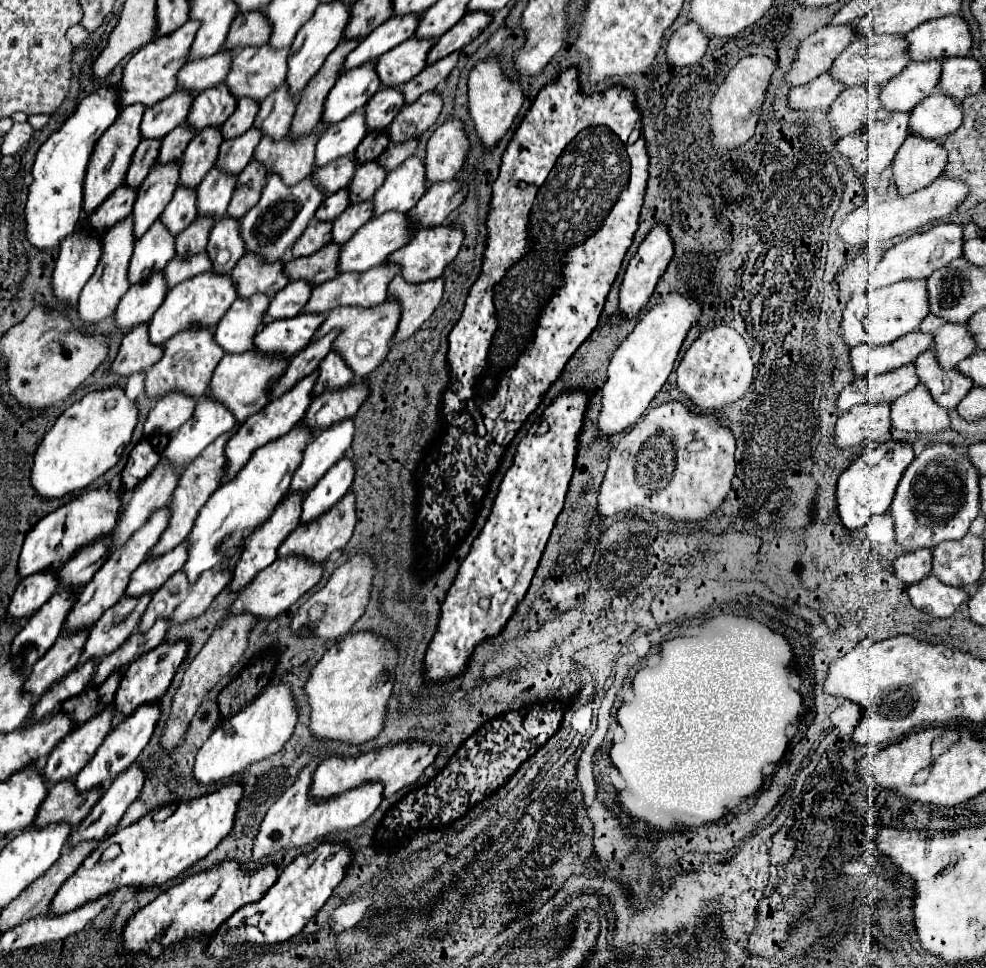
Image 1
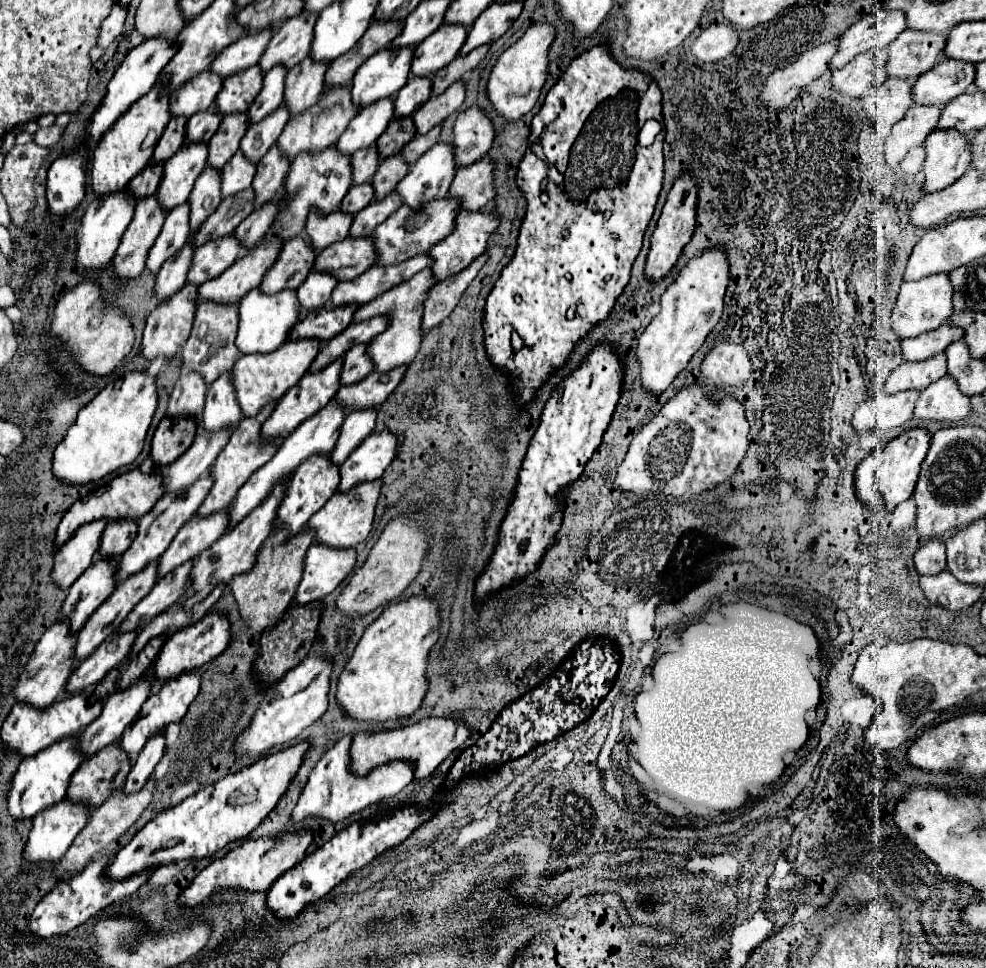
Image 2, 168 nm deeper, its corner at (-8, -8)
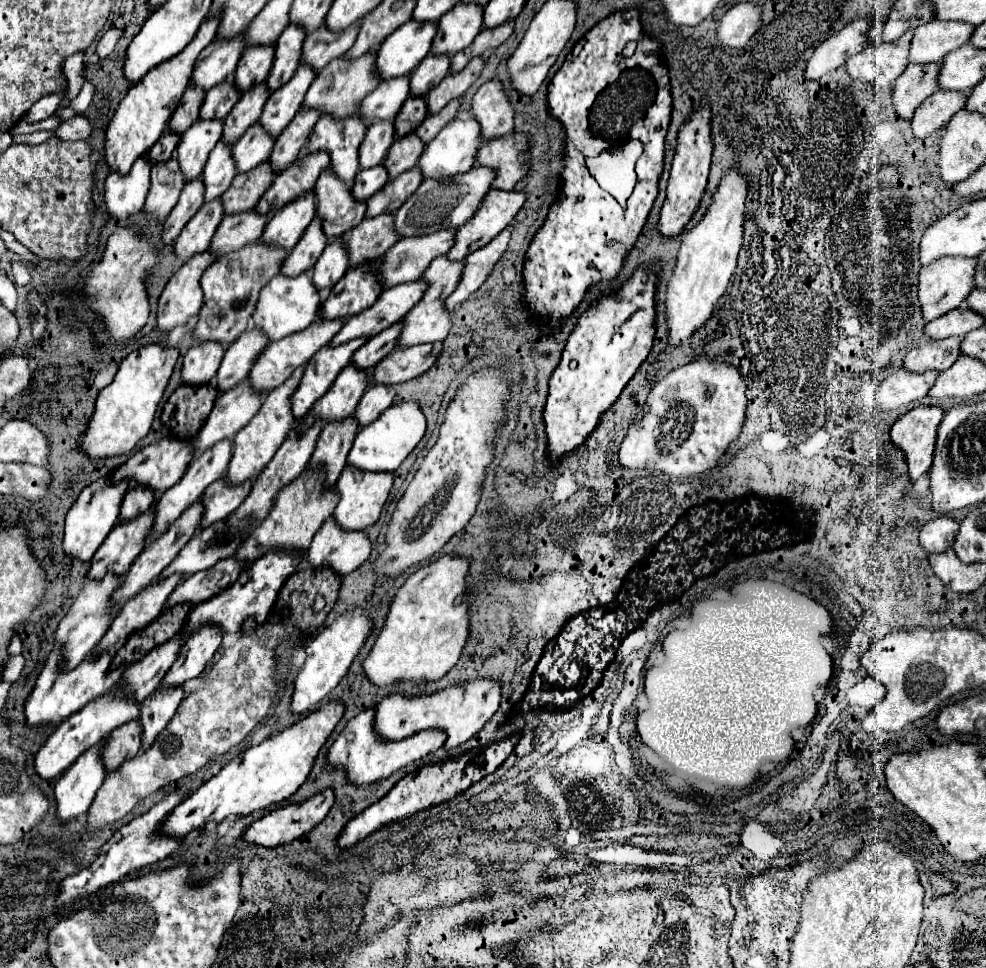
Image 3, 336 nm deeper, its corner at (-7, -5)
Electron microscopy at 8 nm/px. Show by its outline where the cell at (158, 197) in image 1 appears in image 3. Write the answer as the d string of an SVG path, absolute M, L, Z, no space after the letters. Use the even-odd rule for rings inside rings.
M198 118L182 134L182 140L176 148L176 160L180 162L180 168L186 180L200 176L208 160L208 154L212 152L216 142L222 138L222 126L224 126L222 120Z

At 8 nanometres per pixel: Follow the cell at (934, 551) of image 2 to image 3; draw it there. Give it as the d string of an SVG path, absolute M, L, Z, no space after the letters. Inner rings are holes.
M940 516L936 520L930 520L920 530L920 544L926 548L926 552L944 552L954 544L958 528L960 522L950 516Z

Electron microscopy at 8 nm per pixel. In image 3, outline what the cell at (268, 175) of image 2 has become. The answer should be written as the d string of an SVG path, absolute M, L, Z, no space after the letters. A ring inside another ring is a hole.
M302 108L294 116L294 120L288 124L288 128L284 128L284 132L278 136L278 140L274 144L274 152L270 156L270 164L272 164L274 172L280 172L298 160L320 114L322 112L316 108Z

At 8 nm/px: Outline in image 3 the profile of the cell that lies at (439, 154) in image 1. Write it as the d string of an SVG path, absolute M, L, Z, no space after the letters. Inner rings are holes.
M490 80L478 88L472 100L472 114L482 126L484 140L506 136L514 128L514 106L498 80Z

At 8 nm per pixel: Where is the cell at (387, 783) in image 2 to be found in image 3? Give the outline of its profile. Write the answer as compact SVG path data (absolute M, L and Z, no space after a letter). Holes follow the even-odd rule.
M368 708L368 710L362 710L352 720L348 720L348 724L344 726L344 730L338 734L338 738L334 740L334 744L328 750L330 766L344 766L348 770L348 778L356 786L376 782L380 778L388 778L392 772L400 770L402 766L408 766L408 764L424 758L426 754L438 750L446 740L444 730L432 728L432 730L416 732L400 742L390 742L390 740L384 740L376 734L374 716L376 716L376 708Z

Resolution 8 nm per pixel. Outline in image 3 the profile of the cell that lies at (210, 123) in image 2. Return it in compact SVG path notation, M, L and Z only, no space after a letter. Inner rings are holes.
M220 82L206 92L206 100L200 110L200 118L226 118L230 108L240 100L240 92L234 82Z

